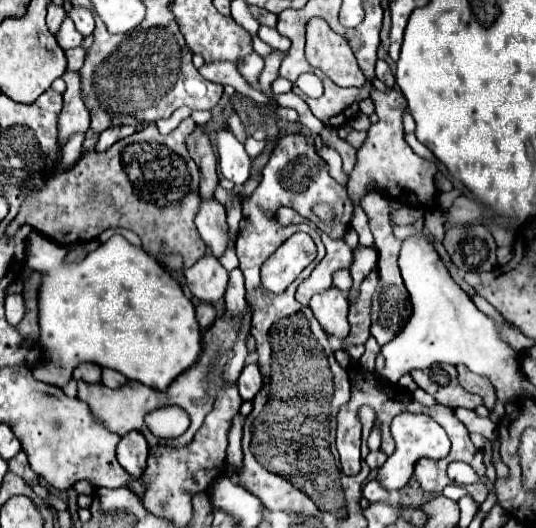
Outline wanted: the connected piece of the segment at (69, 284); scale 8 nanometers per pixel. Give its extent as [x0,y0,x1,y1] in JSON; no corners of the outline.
[26,230,202,390]

